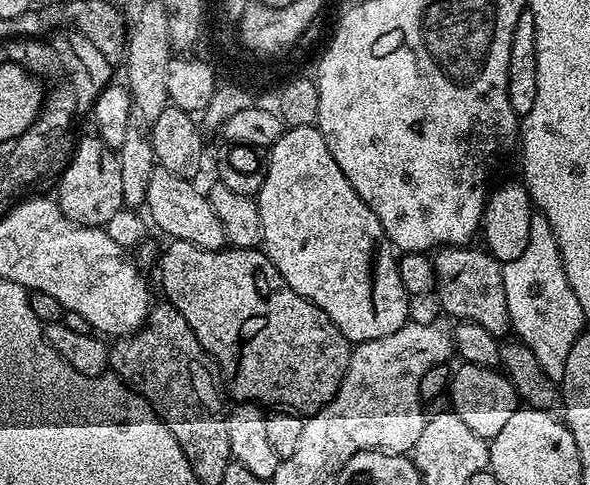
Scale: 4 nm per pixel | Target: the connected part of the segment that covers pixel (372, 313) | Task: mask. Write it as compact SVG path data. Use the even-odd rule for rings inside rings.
M313 125L289 127L282 132L275 144L268 146L267 153L269 153L269 162L264 162L263 165L265 175L263 187L256 193L255 200L259 207L263 252L269 256L281 278L312 305L318 305L331 319L331 323L335 323L335 327L339 327L341 334L351 343L383 339L383 335L395 335L395 331L399 331L399 327L406 325L411 317L409 314L411 294L403 287L403 279L399 279L398 254L389 242L389 237L383 231L383 223L379 223L375 211L371 211L371 207L366 201L359 199L359 195L355 191L355 187L351 187L347 175L343 175L343 171L339 171L339 163L335 163L335 155L331 155L323 135Z

